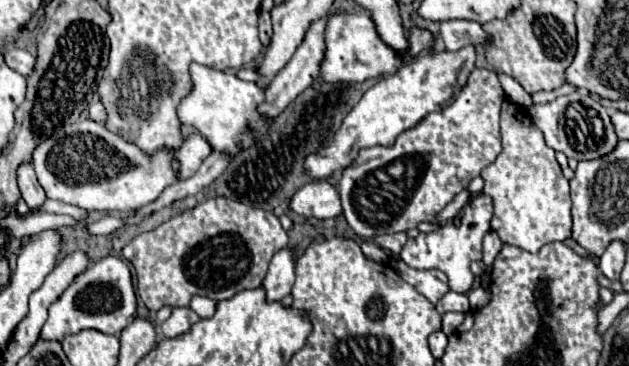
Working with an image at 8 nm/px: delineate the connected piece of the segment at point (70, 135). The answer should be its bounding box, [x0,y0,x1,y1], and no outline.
[32,120,212,210]

